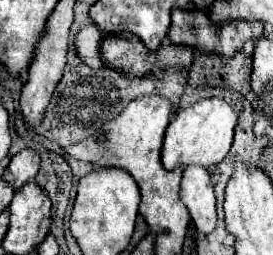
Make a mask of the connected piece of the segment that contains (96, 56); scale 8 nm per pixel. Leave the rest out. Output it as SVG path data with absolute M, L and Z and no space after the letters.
M90 23L90 25L84 25L78 35L76 35L76 49L78 49L78 57L92 69L102 69L104 63L100 59L100 53L98 53L98 47L102 43L102 33L100 29Z

